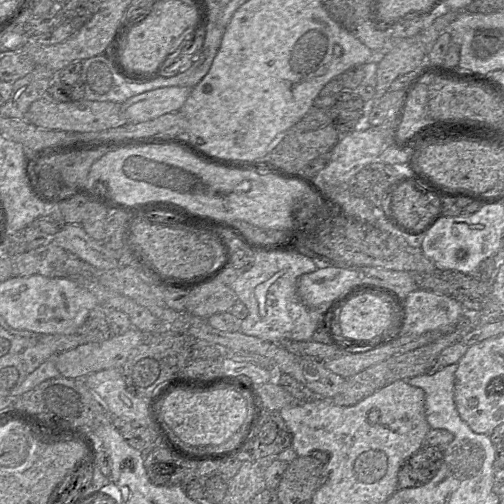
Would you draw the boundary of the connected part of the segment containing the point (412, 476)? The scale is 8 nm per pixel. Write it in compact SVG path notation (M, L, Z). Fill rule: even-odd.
M423 446L400 468L397 476L397 490L419 487L431 480L443 462L445 448Z

